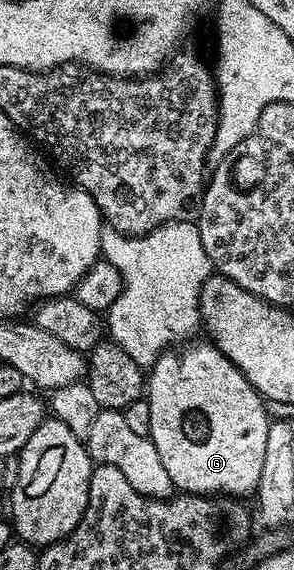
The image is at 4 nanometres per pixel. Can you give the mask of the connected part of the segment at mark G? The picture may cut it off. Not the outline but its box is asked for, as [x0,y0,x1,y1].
[147,341,271,497]

